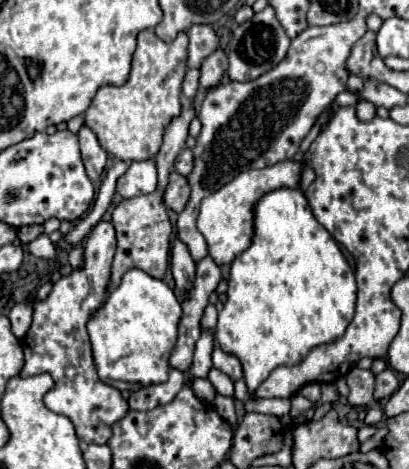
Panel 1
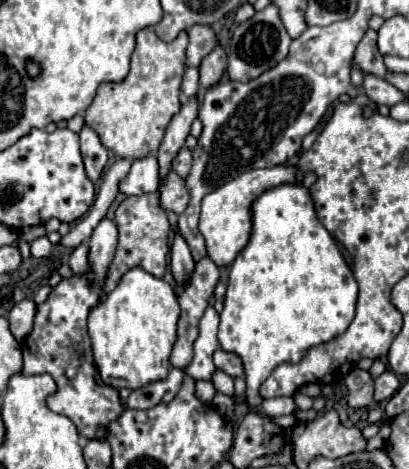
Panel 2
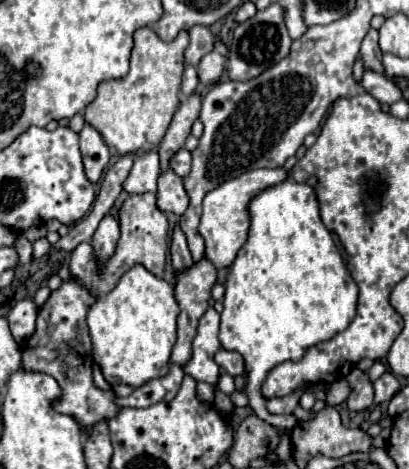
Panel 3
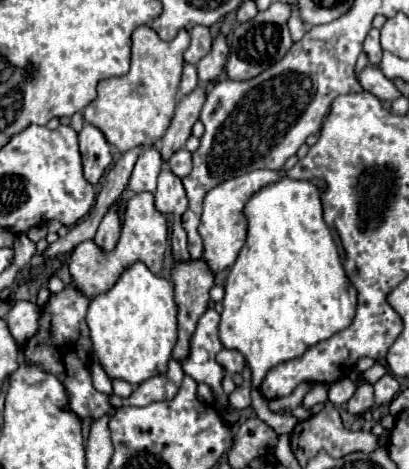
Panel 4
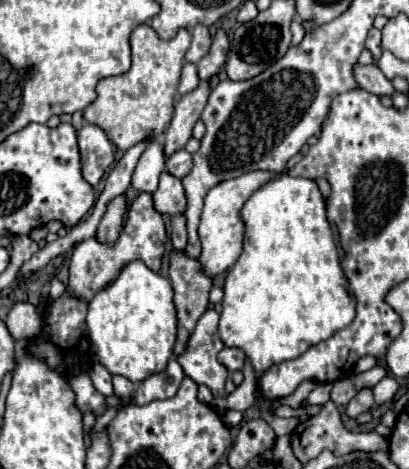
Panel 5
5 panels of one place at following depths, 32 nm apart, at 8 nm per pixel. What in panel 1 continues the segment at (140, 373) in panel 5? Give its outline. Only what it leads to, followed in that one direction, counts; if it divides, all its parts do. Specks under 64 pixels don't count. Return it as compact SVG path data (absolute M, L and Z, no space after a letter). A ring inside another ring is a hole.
M140 268L128 270L126 276L122 276L120 286L108 294L106 302L88 320L88 335L92 342L94 364L100 380L108 386L126 388L132 392L148 384L164 382L164 374L168 374L170 370L168 358L177 341L180 316L182 316L180 302L166 282L152 278Z

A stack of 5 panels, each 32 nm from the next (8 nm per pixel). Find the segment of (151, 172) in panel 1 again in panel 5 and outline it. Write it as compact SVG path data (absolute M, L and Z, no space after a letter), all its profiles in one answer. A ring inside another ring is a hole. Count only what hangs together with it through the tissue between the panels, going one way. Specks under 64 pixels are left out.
M154 138L138 160L138 166L132 176L132 188L136 188L138 192L154 192L158 188L158 178L164 172L164 166L166 156L162 142Z

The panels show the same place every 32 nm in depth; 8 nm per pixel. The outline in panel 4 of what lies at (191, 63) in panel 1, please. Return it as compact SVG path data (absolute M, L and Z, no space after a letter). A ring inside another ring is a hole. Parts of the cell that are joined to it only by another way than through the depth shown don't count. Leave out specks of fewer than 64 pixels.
M194 26L190 30L190 36L192 36L192 42L184 54L184 60L190 64L196 64L202 56L206 56L210 52L212 36L210 36L210 30L206 26Z

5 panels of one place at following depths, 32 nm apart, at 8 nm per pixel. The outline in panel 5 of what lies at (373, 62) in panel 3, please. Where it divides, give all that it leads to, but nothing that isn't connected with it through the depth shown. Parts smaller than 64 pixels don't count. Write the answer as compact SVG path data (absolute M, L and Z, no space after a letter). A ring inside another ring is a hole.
M372 28L372 30L368 32L366 48L372 52L374 60L378 60L378 58L380 58L380 54L382 54L382 46L380 46L380 30L378 30L378 28Z

